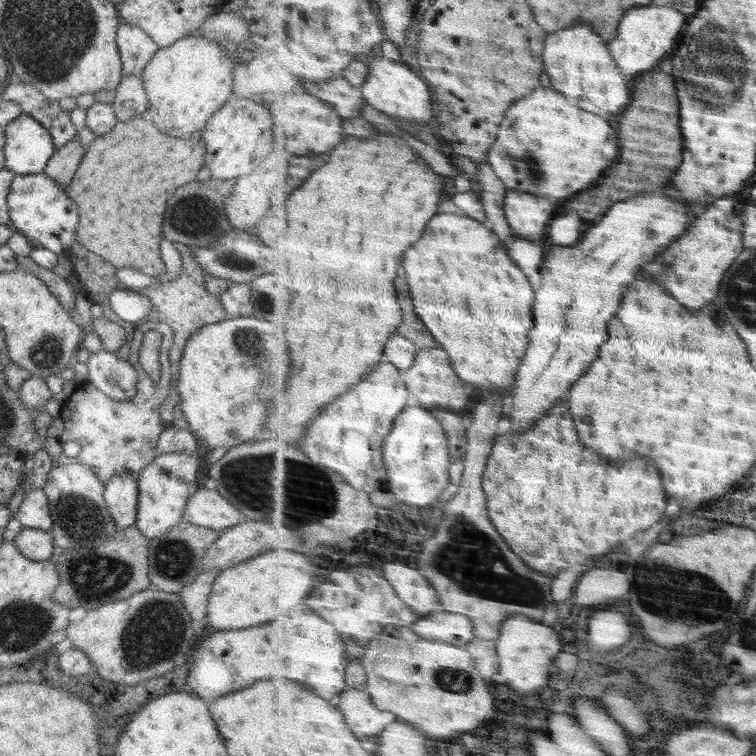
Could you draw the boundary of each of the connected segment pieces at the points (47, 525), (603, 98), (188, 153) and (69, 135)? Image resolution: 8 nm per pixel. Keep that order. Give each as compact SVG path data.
M30 488L14 516L22 526L49 531L54 526L50 516L48 499L42 488Z
M588 24L550 34L547 38L545 68L552 86L579 104L580 108L600 116L618 114L630 104L627 77L614 58L608 44Z
M146 116L135 117L127 121L118 121L110 132L97 136L88 146L82 160L80 161L78 171L74 174L74 177L70 181L70 184L65 188L67 195L76 203L78 206L78 216L80 216L80 222L78 222L78 228L76 228L76 240L87 248L89 251L92 250L94 254L100 254L104 260L112 262L116 268L136 268L140 272L147 274L148 276L156 276L162 274L165 271L164 262L160 257L160 240L162 240L162 230L160 230L160 224L164 220L164 208L166 208L166 200L174 194L174 190L178 186L184 186L188 184L190 180L196 178L198 170L202 168L204 164L204 142L200 140L184 140L184 138L172 138L172 136L166 136L162 134L152 120L144 120Z
M13 79L2 92L1 98L18 103L24 114L32 116L46 128L55 150L68 144L78 133L70 121L70 112L62 110L57 100L46 98L30 84Z

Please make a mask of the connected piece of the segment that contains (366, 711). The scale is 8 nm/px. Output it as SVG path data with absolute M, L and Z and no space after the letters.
M348 689L340 696L340 708L344 708L347 723L352 724L352 730L360 738L382 734L388 726L400 720L396 713L380 709L369 691Z

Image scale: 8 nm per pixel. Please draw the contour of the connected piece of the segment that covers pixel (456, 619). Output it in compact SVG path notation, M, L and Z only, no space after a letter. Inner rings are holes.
M444 610L442 614L428 616L411 627L424 638L442 640L464 647L476 638L474 617L466 613L452 614Z

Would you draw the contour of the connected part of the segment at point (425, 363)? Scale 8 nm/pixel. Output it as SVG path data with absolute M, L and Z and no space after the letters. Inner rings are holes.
M444 348L420 352L414 367L404 372L404 374L406 380L408 380L408 390L410 390L408 406L422 406L422 408L430 409L436 413L439 411L460 412L470 404L471 398L468 396L466 384L456 374L454 364L450 360L450 354Z

